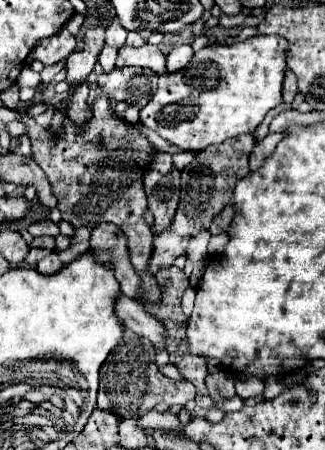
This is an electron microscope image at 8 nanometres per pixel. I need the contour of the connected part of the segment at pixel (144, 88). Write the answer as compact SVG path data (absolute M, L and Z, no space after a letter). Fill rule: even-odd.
M123 67L101 73L97 85L115 101L145 107L145 103L149 103L153 91L157 89L157 75L141 67Z

